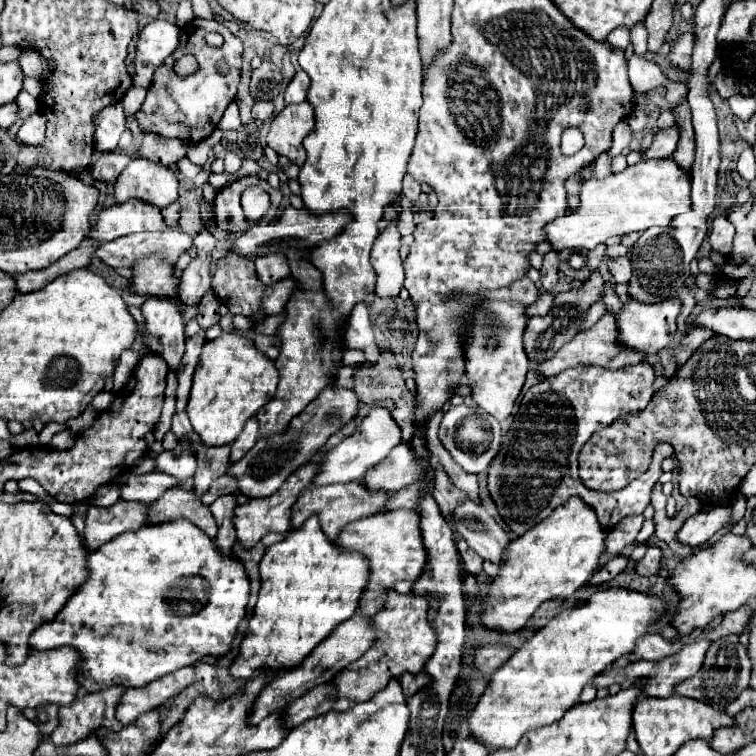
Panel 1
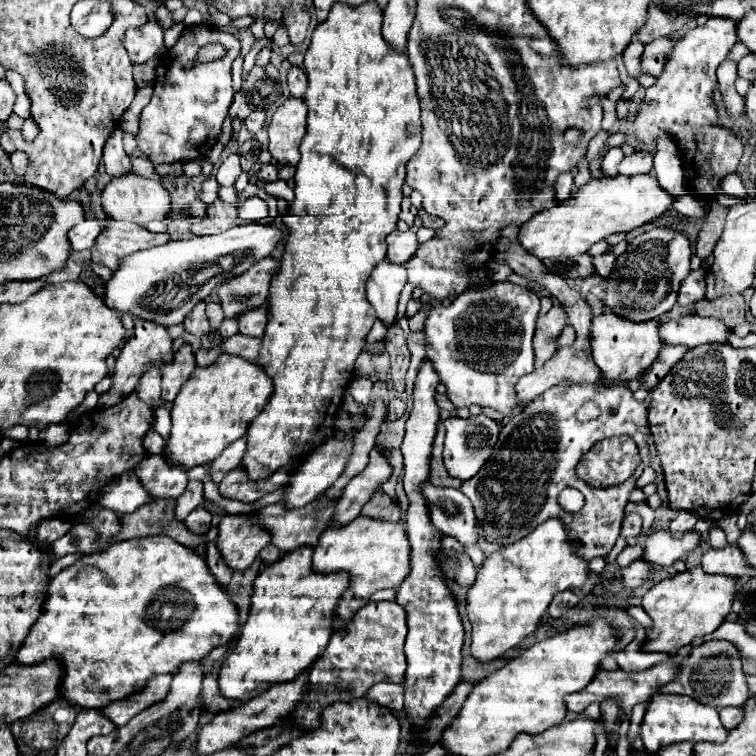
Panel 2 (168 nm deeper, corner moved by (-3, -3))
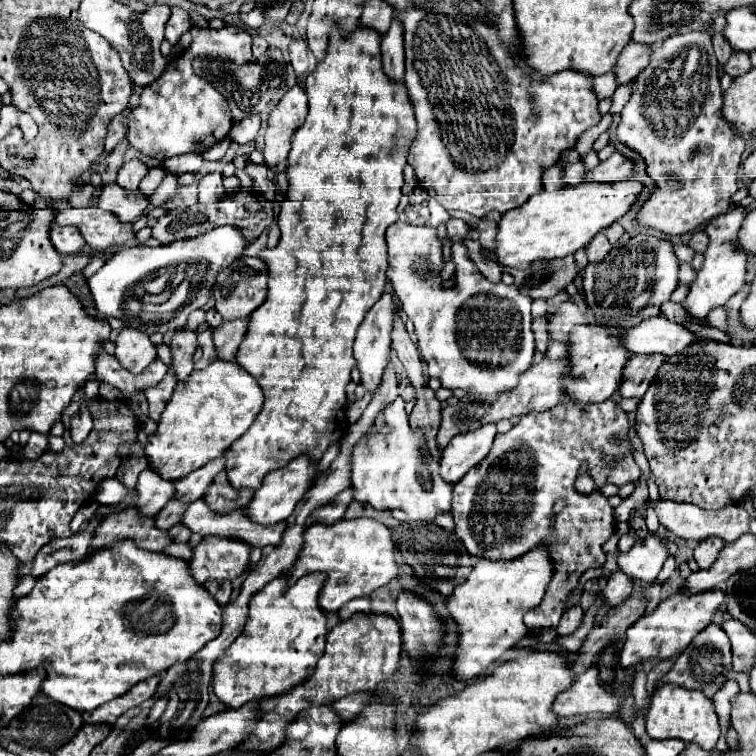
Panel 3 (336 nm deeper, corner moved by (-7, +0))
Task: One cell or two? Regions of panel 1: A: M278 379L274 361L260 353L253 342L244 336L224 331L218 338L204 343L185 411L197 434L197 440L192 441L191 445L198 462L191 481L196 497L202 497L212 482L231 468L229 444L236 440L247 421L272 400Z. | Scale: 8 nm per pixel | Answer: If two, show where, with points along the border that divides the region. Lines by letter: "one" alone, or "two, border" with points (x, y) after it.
A: two, border (196, 440), (208, 446), (228, 445)

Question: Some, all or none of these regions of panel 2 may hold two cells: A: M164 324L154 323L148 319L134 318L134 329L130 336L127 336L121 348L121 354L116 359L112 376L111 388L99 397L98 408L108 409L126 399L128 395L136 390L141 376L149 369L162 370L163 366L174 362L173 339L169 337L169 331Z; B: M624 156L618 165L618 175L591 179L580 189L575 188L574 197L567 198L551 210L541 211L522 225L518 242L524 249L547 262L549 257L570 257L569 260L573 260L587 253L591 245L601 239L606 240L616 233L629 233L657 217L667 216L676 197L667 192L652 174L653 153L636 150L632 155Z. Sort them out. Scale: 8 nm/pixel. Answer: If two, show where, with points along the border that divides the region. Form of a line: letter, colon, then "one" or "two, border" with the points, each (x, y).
A: one
B: two, border (619, 174), (635, 173), (651, 174)

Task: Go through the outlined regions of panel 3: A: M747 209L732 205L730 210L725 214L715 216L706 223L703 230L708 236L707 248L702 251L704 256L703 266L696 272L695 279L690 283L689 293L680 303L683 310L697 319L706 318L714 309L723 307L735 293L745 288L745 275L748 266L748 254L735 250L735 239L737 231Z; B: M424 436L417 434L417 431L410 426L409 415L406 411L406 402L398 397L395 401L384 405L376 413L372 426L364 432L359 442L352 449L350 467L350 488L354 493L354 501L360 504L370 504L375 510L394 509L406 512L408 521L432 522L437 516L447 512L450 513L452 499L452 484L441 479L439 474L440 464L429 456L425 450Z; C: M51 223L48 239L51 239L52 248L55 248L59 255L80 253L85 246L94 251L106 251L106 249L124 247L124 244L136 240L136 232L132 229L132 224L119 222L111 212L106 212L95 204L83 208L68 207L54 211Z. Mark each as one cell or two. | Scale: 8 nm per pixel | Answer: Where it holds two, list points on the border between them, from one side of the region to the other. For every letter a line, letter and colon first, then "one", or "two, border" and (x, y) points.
A: one
B: one
C: two, border (52, 227), (55, 225), (75, 227), (86, 245)

